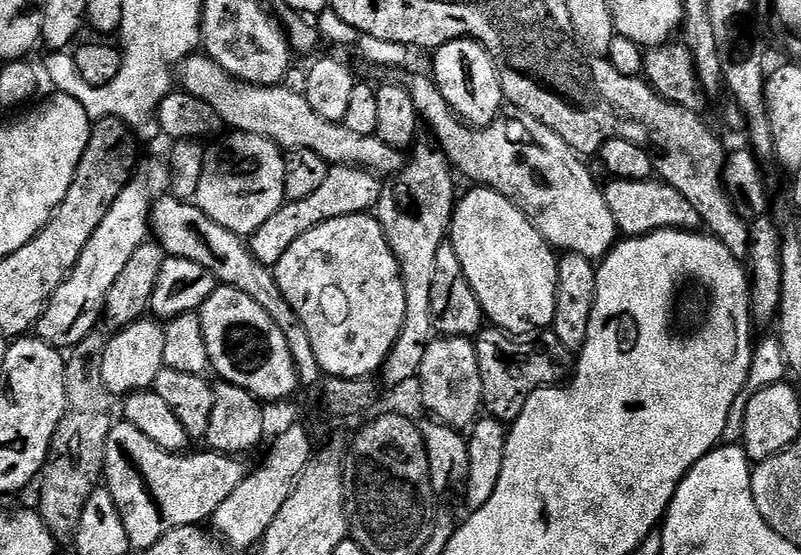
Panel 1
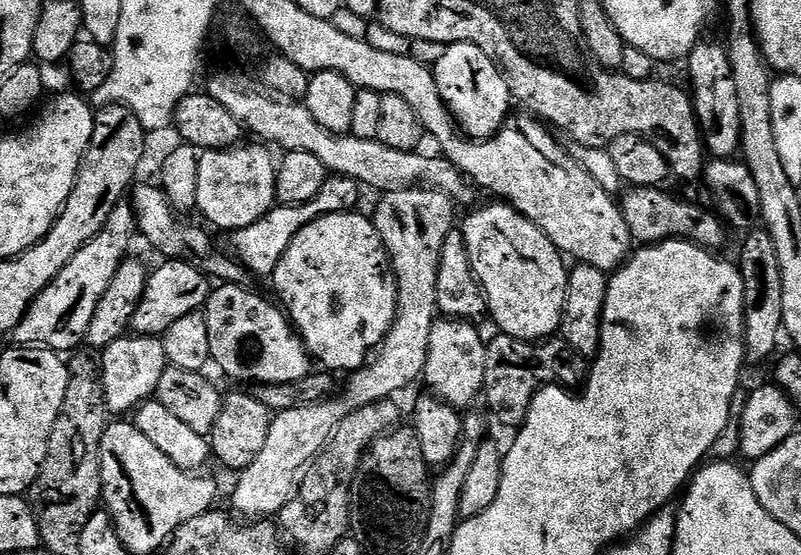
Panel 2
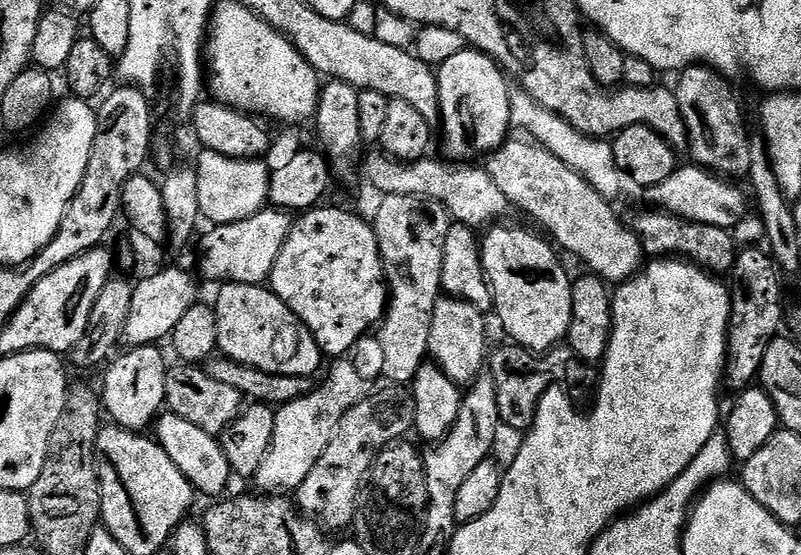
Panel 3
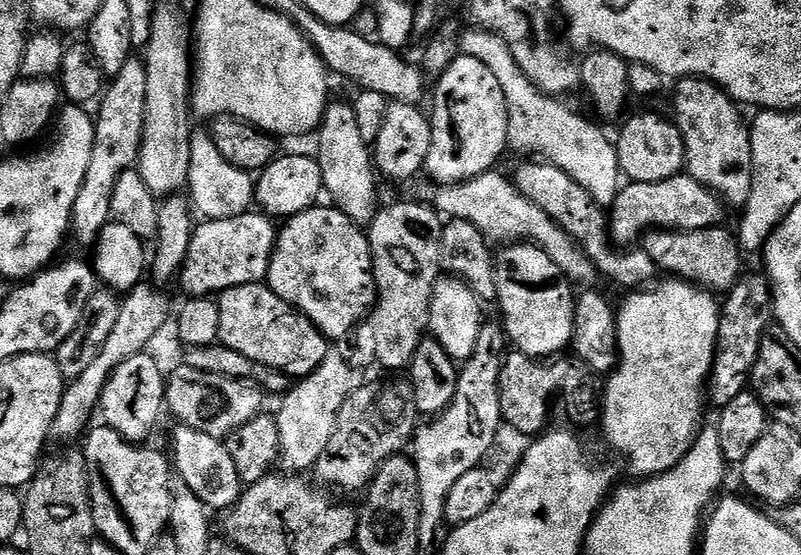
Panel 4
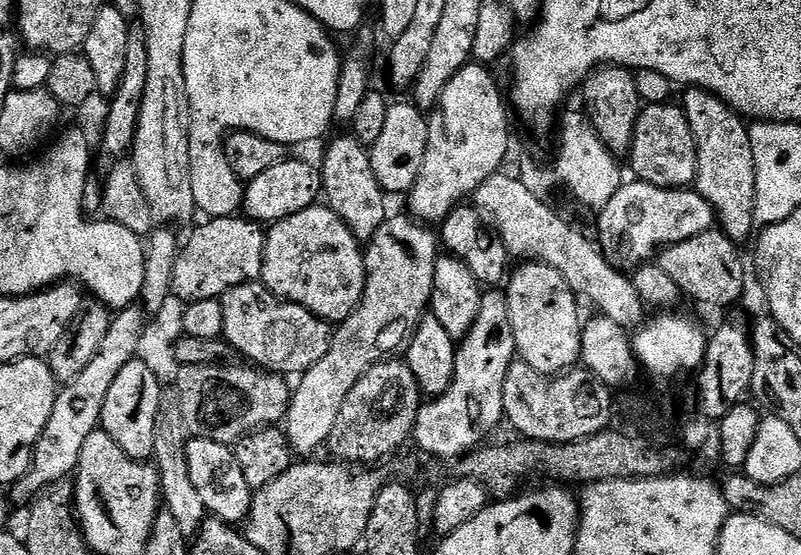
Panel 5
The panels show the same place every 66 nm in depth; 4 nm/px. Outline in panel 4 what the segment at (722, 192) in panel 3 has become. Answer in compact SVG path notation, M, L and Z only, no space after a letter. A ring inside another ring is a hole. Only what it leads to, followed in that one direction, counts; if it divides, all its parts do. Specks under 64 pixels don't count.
M687 174L675 176L666 182L628 182L617 192L610 209L610 240L616 246L632 246L645 232L657 228L666 228L673 232L710 228L721 223L720 208L722 209L720 197Z

